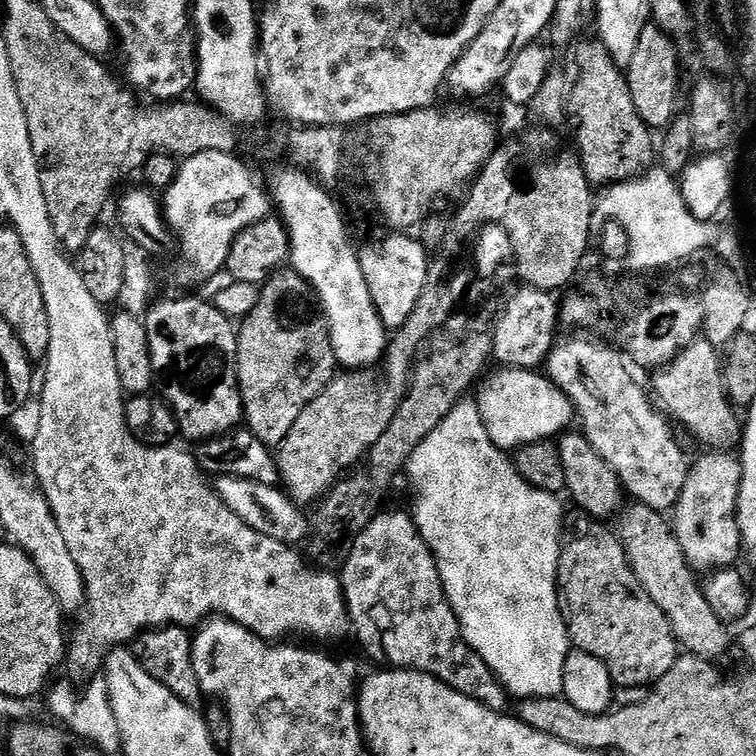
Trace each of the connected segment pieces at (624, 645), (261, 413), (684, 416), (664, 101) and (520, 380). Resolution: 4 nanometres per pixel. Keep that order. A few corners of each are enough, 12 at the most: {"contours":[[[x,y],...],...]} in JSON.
{"contours":[[[604,526],[563,545],[570,640],[617,681],[682,655]],[[295,270],[238,328],[247,431],[278,446],[337,375]],[[698,338],[654,396],[712,450],[741,443],[716,346]],[[659,26],[642,30],[626,75],[649,128],[677,115],[680,52]],[[502,366],[476,401],[505,452],[563,435],[571,400],[539,371]]]}

